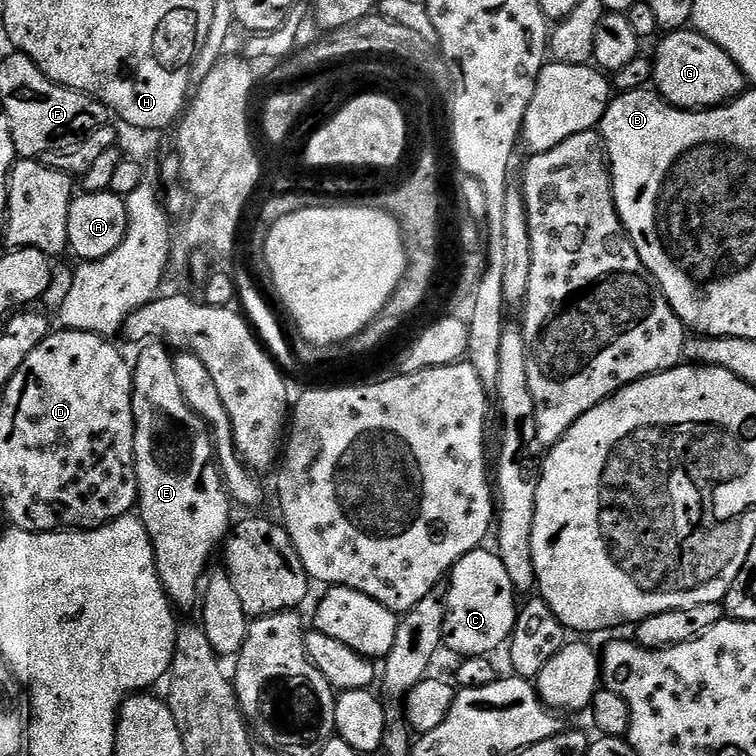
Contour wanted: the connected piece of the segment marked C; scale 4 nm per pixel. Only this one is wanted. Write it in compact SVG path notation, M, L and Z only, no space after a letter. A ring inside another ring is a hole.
M484 546L476 548L459 560L450 573L452 585L446 588L448 613L444 619L443 647L457 652L460 658L496 654L492 652L499 648L501 651L507 645L516 625L518 593L499 555L486 549Z

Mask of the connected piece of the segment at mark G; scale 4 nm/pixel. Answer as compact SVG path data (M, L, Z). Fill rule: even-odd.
M672 30L661 36L651 78L661 100L675 108L703 110L728 104L746 90L743 70L710 38L695 30Z

